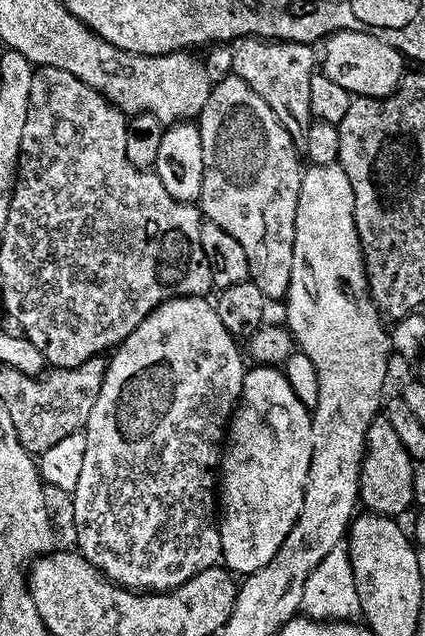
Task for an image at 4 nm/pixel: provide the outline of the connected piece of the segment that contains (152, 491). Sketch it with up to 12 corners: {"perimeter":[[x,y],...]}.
{"perimeter":[[216,305],[115,350],[71,498],[111,581],[171,593],[224,555],[244,395]]}

